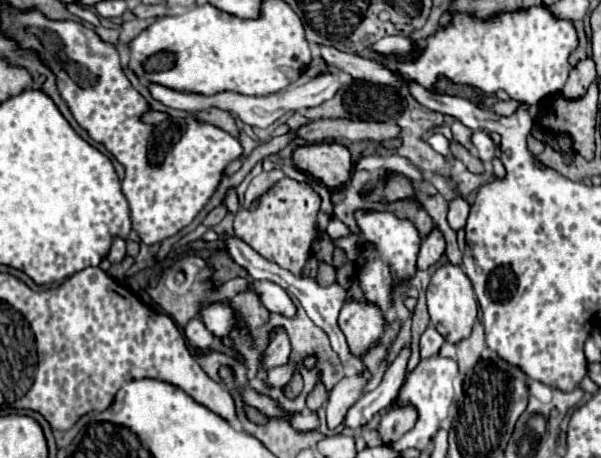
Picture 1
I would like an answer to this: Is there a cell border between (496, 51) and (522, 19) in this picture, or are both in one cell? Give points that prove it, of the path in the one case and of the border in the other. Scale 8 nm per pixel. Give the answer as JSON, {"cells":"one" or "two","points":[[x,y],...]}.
{"cells":"one","points":[[506,55],[516,51]]}

